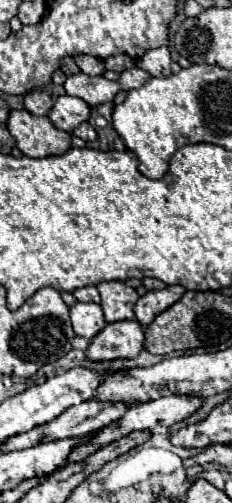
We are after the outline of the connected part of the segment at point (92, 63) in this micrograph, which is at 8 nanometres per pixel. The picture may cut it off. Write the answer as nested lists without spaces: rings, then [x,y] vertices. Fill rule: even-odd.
[[[79,55],[79,57],[73,57],[73,59],[75,59],[75,63],[79,65],[79,69],[85,75],[103,75],[103,71],[105,71],[105,63],[101,59],[97,59],[97,57],[87,59],[87,57]]]

